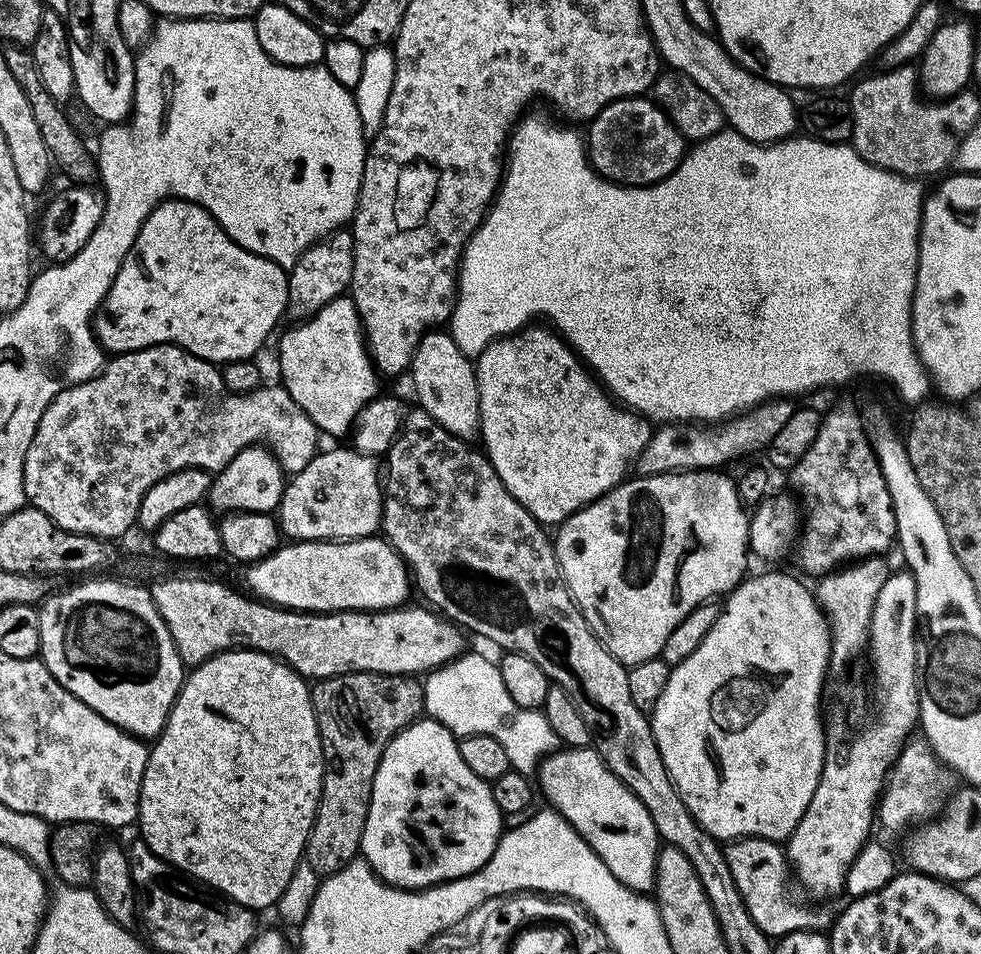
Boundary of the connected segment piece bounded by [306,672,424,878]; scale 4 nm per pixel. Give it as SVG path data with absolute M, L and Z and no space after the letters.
M348 672L344 676L332 676L328 680L315 681L310 691L324 751L324 781L320 805L316 811L316 821L312 833L308 835L306 863L323 878L333 876L338 870L342 870L357 859L362 834L364 829L369 827L368 811L374 774L389 742L424 712L424 689L421 681L411 676Z

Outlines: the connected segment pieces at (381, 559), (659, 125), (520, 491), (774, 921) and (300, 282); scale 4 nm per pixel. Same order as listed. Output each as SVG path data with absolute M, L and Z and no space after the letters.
M379 535L361 540L288 542L243 569L244 584L253 597L298 612L378 612L399 608L410 588L410 572L395 548Z
M644 96L624 97L607 104L588 127L586 155L589 164L613 184L628 187L657 184L666 179L686 155L683 134L672 125L668 113L659 104Z
M521 330L496 340L475 361L480 391L478 432L484 435L483 451L512 497L541 526L559 526L579 508L594 503L621 483L622 476L608 472L608 468L620 468L635 456L637 459L652 439L654 428L637 413L617 406L595 379L580 380L579 370L572 368L574 353L567 343L552 344L546 333L532 331Z
M746 836L742 840L731 841L727 845L726 855L730 874L734 874L734 886L738 886L738 894L742 894L742 902L746 902L750 918L754 918L758 930L762 930L765 936L779 938L791 932L824 930L833 923L833 913L830 914L824 909L827 907L803 904L792 893L794 880L790 875L788 857L777 841Z
M337 230L307 248L287 273L287 311L292 311L294 315L300 316L299 318L307 317L319 310L323 304L343 297L349 291L351 283L352 233L348 230Z

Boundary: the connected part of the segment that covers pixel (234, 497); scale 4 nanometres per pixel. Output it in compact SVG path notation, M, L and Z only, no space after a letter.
M253 446L244 448L226 467L215 473L212 488L209 490L206 500L220 514L233 512L272 514L280 507L280 499L284 496L285 487L286 473L277 459L276 453L264 446Z

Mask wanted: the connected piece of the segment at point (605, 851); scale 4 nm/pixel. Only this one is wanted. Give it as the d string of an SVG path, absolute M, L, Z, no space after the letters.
M595 747L568 748L553 752L544 759L539 776L539 791L540 788L544 791L545 798L552 803L549 805L563 816L565 824L569 824L593 848L610 873L614 874L614 878L620 884L625 884L631 892L651 893L656 879L656 856L662 847L660 835L656 832L646 806L642 806L642 802L638 802L633 792L608 769L603 758L596 753Z

